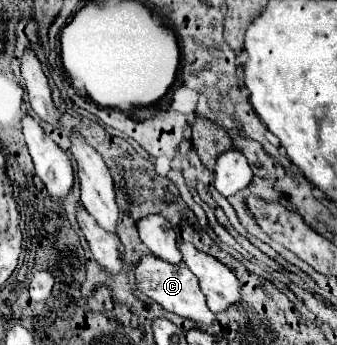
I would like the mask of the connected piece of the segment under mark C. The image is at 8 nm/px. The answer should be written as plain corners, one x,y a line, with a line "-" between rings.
143,257
141,263
135,269
135,277
137,277
137,289
141,293
145,293
147,297
151,297
153,301
157,301
161,307
165,307
167,311
191,319
197,325
209,327
215,323
215,313
207,307
207,299
203,297
203,291
199,289
199,281
197,277
187,269
187,265
179,263
179,265
171,265
167,261
161,261
157,257

